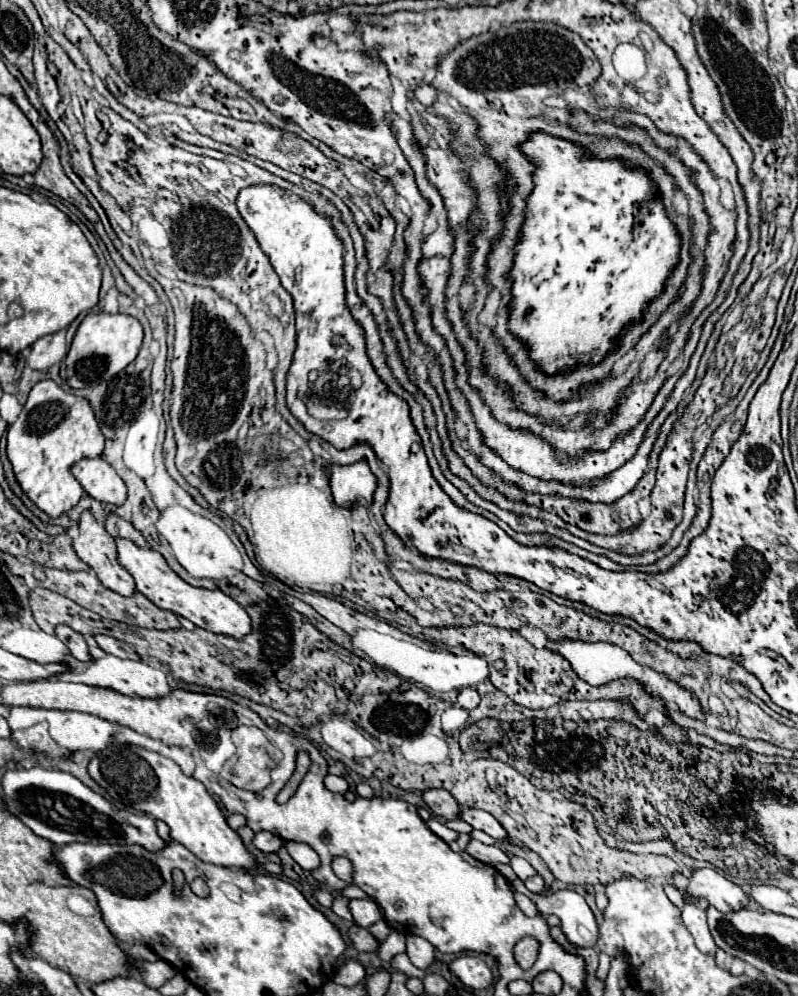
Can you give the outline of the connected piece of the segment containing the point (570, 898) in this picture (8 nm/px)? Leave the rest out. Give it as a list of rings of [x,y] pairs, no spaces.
[[[517,878],[513,883],[517,891],[527,895],[535,901],[543,915],[557,915],[559,927],[567,941],[575,947],[597,947],[599,927],[591,907],[587,905],[585,897],[571,889],[561,889],[547,895],[535,895],[529,891],[524,881]]]

